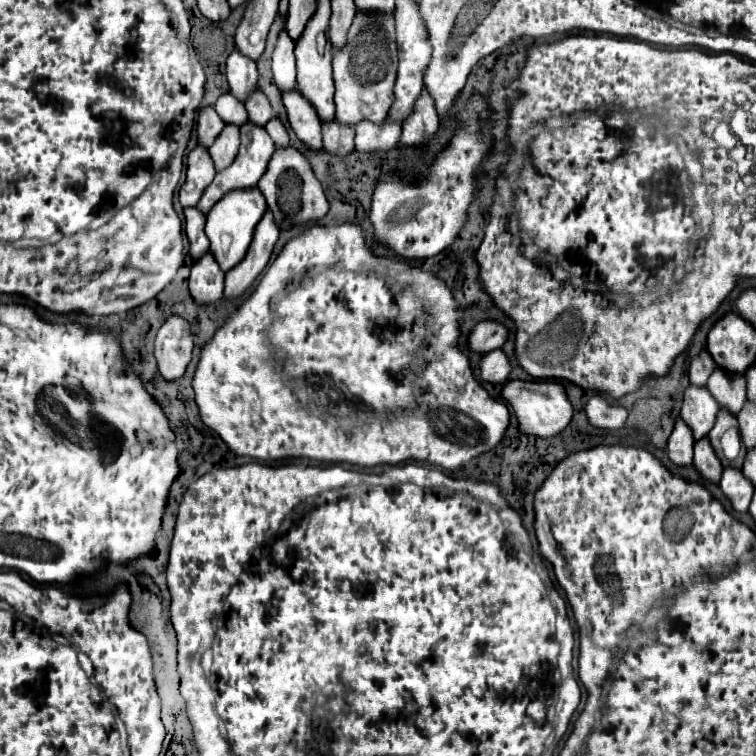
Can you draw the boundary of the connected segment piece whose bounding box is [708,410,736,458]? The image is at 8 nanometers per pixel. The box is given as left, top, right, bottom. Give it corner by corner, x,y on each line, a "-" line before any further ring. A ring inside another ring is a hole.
720,410
720,414
716,414
716,426
714,426
712,432
708,434
708,438
710,438
710,442
712,442
712,446
714,446
716,454
718,454
718,458
722,458
722,456
720,456
720,454
722,454
720,438
722,438
722,434
726,432
726,428
730,428
730,426
736,426
736,418
732,418
732,414
728,414
726,410

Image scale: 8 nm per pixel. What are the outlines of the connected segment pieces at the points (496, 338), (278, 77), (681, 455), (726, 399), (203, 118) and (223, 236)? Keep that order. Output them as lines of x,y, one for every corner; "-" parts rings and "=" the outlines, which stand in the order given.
484,320
474,326
470,332
468,344
474,352
492,352
496,348
502,348
508,340
508,328
498,320
=
280,30
274,58
272,58
272,72
276,86
284,92
288,88
296,88
296,58
294,58
294,42
288,38
288,30
=
680,418
674,424
674,430
668,438
668,456
674,464
690,464
692,462
692,450
694,450
694,438
692,430
680,422
=
720,366
714,368
706,388
716,402
726,406
732,414
736,414
746,402
746,378
742,374
728,374
726,370
720,370
=
204,106
200,110
198,122
196,122
196,130
198,130
198,142
202,146
210,146
214,142
214,138
220,134
220,130
224,128
222,118
216,114
214,106
=
256,188
256,190
232,190
232,194
226,194
224,198
220,198
220,202
216,202
216,208
212,208
208,212
206,234
210,238
210,250
224,272
234,268
244,258
244,254
252,242
254,226
262,218
264,210
266,210
264,196

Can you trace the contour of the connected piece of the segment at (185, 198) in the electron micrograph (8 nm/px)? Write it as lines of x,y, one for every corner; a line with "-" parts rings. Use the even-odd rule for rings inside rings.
198,144
188,154
186,166
188,166
188,172
186,172
186,182
180,188
180,204
196,206
204,188
212,182
216,168
214,168
214,162
212,162
212,156
208,154
208,150
204,150

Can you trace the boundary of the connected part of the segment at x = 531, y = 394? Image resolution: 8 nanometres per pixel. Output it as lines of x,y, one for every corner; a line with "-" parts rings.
508,380
502,390
502,396
512,404
516,410
520,430
534,436
554,436
564,430
572,418
572,404
568,400
566,388
554,380

